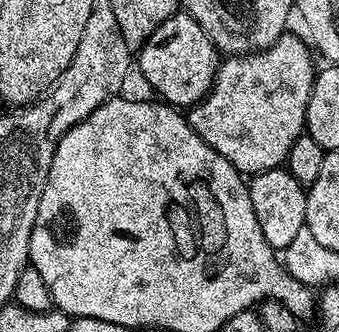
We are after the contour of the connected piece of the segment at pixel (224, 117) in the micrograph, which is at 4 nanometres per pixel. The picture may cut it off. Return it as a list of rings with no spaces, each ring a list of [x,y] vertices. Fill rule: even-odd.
[[[285,33],[264,51],[225,58],[217,66],[216,79],[204,102],[196,104],[187,112],[188,124],[196,130],[198,137],[202,137],[210,149],[222,153],[222,157],[226,157],[226,161],[230,161],[230,165],[234,165],[245,176],[251,177],[275,167],[284,167],[288,162],[290,145],[294,145],[299,135],[305,134],[304,118],[318,67],[312,64],[313,48],[301,39]]]

